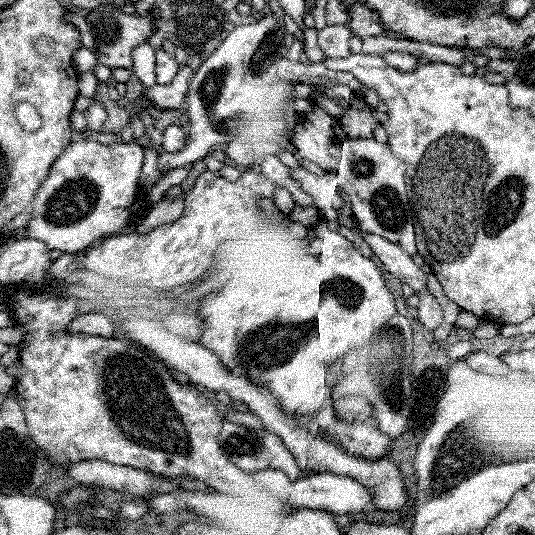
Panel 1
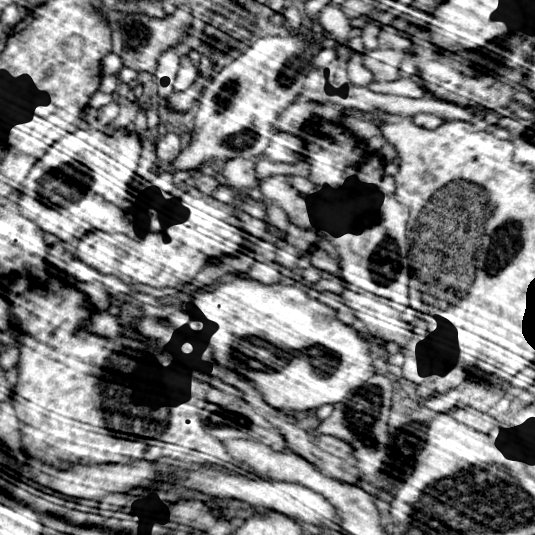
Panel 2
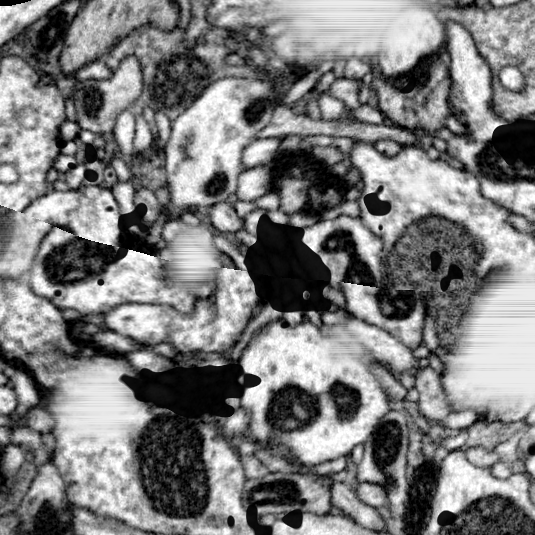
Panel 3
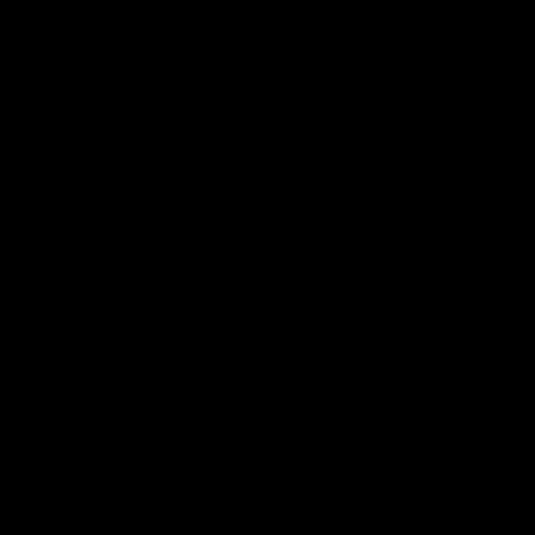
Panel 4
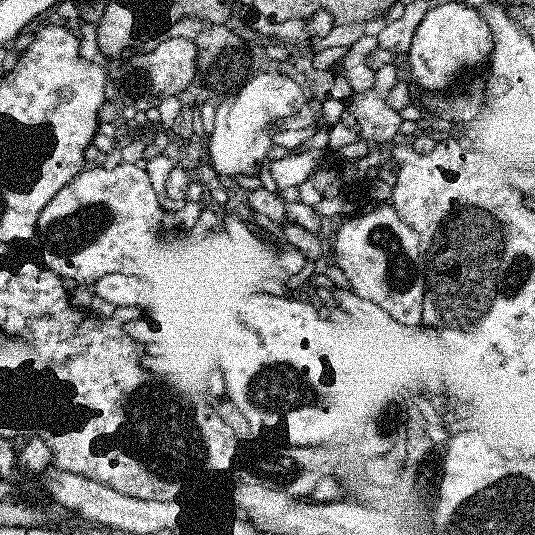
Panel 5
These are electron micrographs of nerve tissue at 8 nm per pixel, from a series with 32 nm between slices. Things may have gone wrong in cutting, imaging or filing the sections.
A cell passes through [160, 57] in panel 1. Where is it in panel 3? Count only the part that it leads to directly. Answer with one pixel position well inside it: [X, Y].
[143, 140]

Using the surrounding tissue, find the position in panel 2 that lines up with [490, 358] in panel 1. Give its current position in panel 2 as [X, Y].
[477, 411]

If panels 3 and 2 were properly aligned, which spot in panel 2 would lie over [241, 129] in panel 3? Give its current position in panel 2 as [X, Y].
[277, 90]

